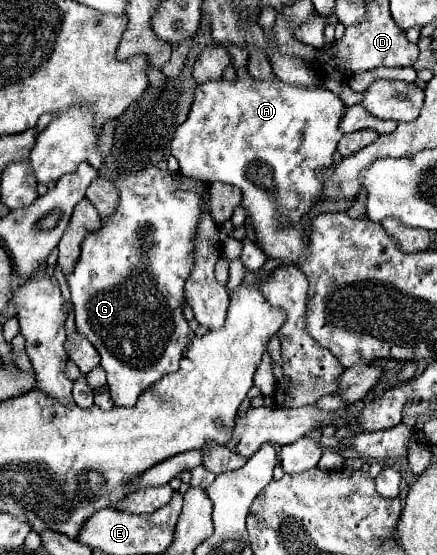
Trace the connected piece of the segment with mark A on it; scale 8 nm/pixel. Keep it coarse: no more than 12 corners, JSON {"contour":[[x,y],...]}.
{"contour":[[196,87],[172,155],[296,265],[342,137],[324,87]]}

